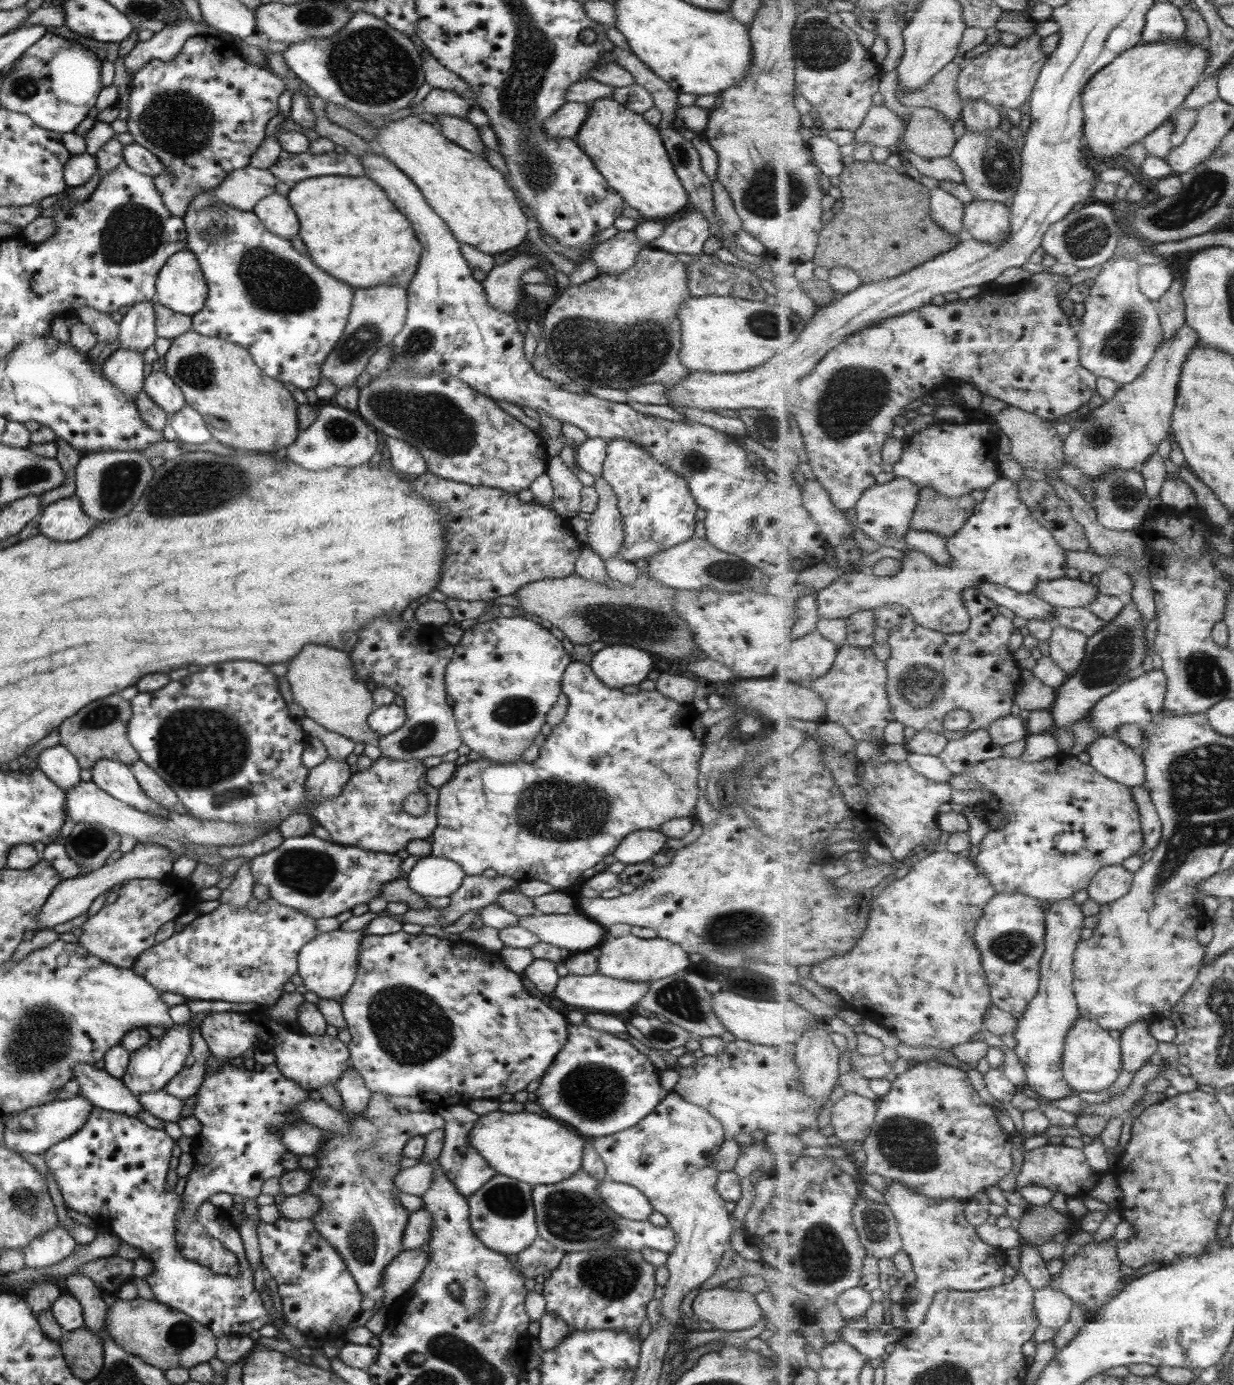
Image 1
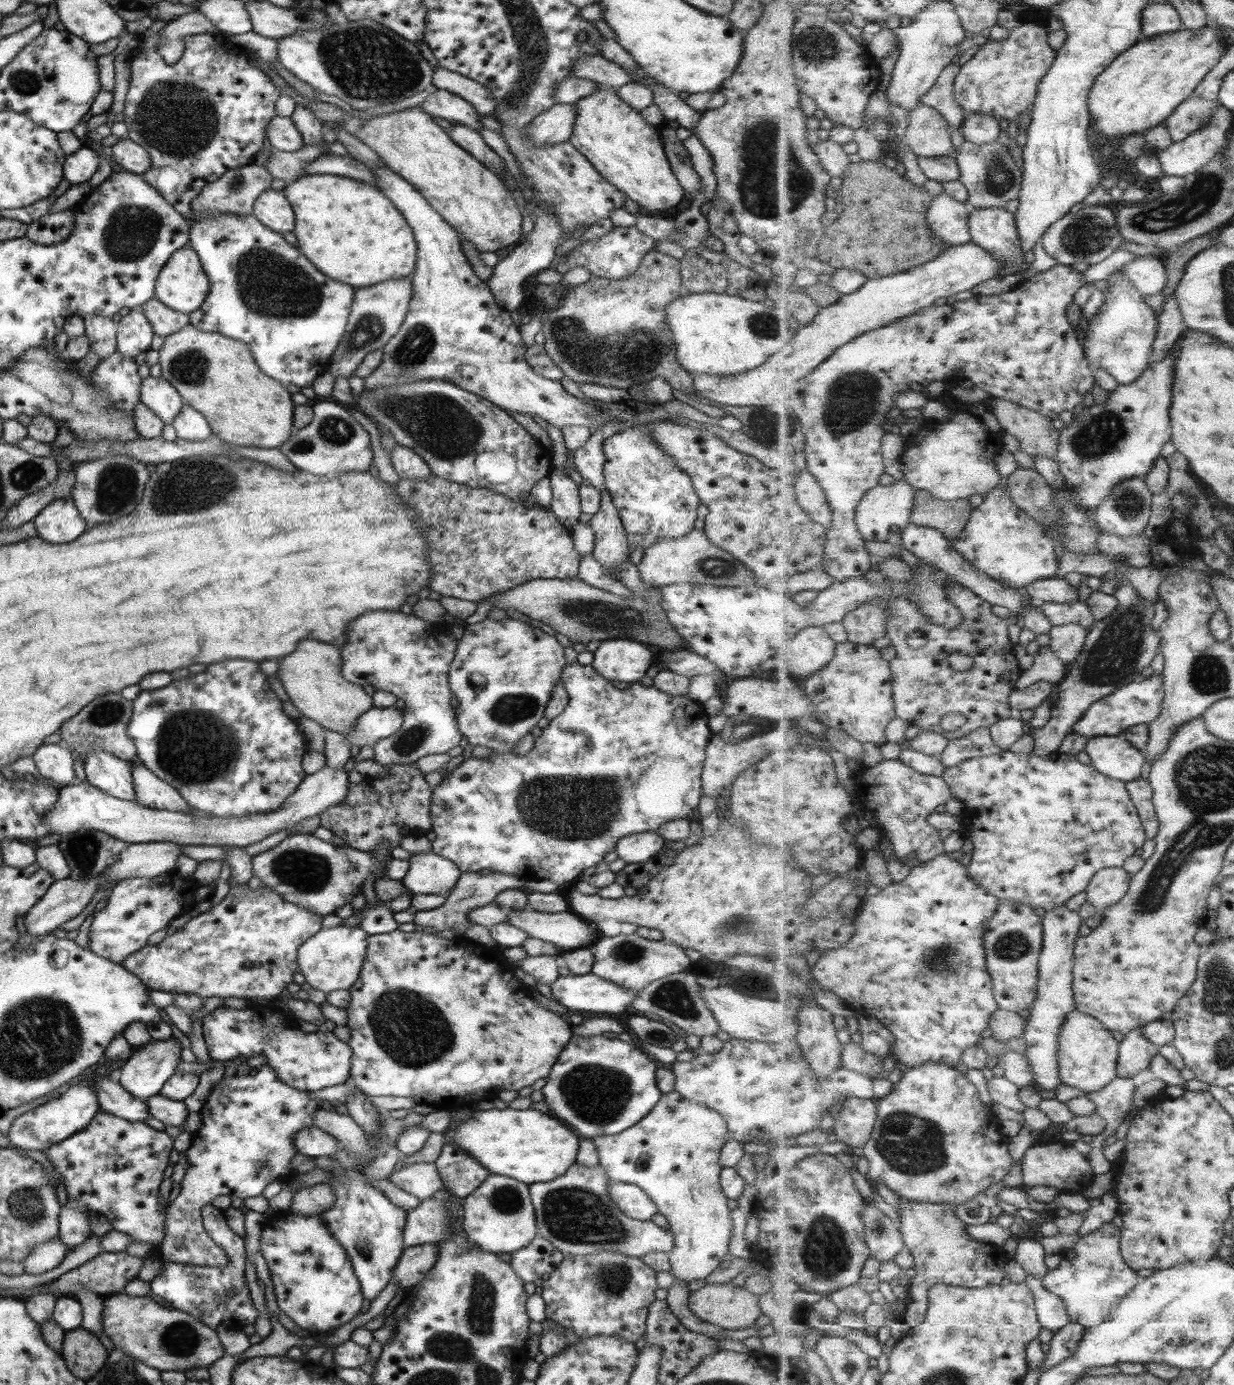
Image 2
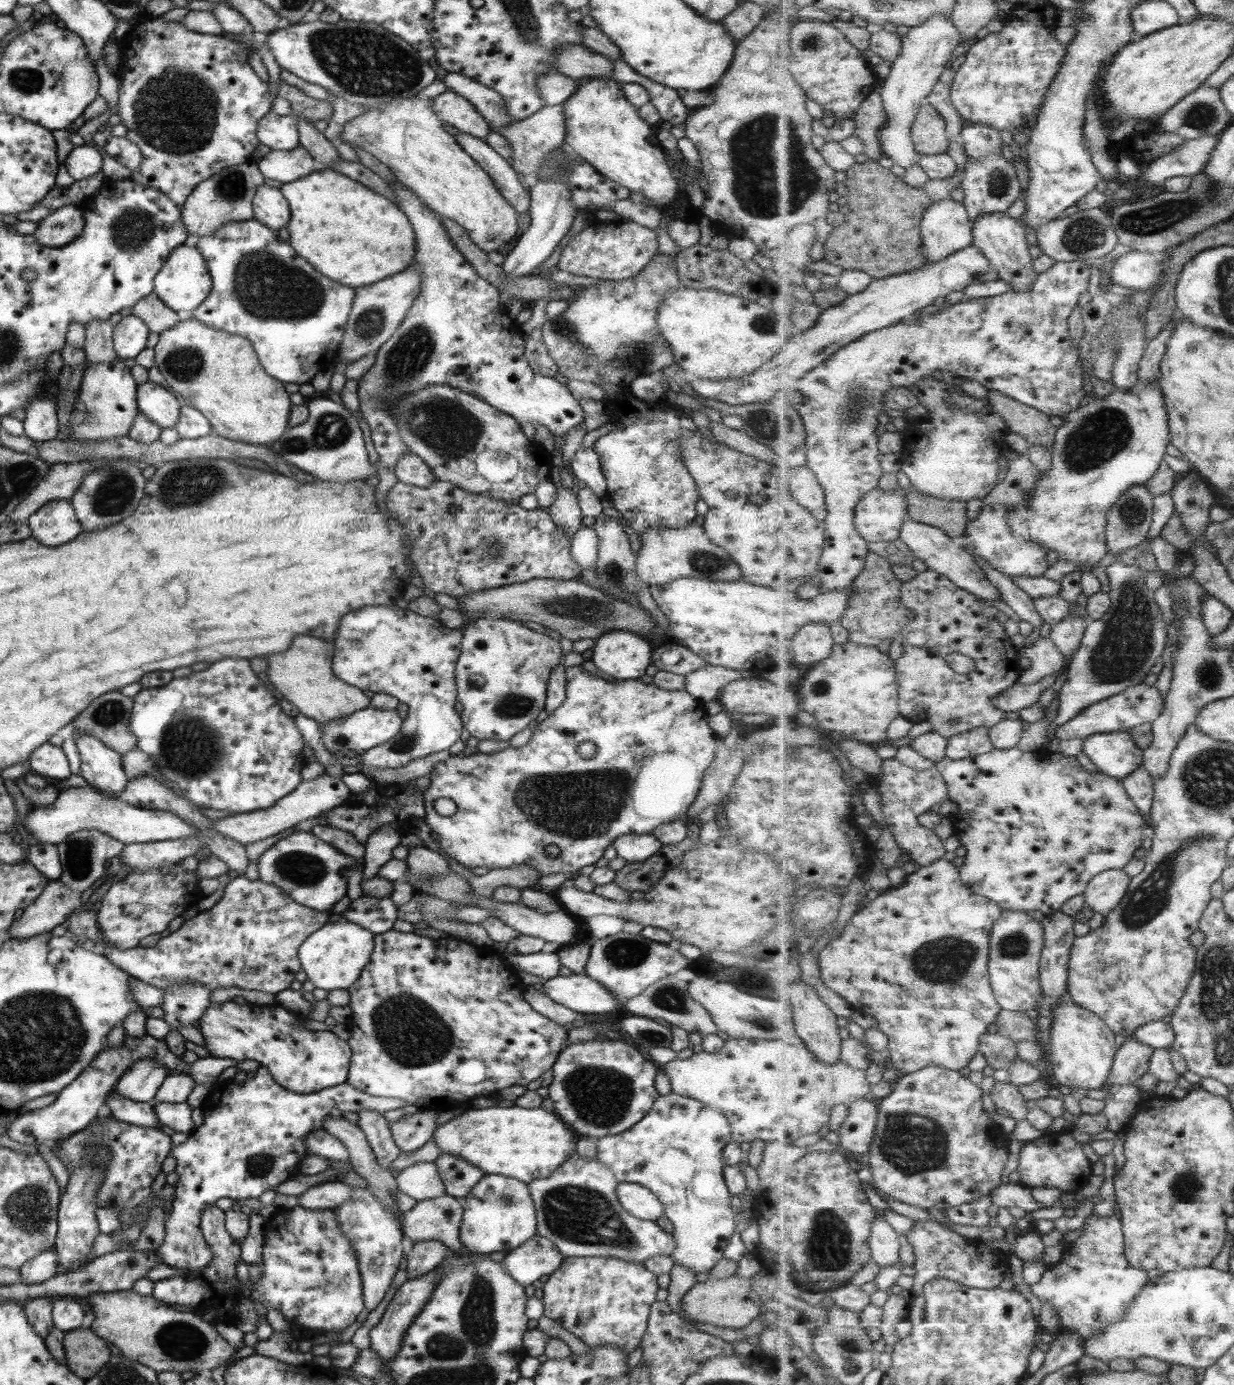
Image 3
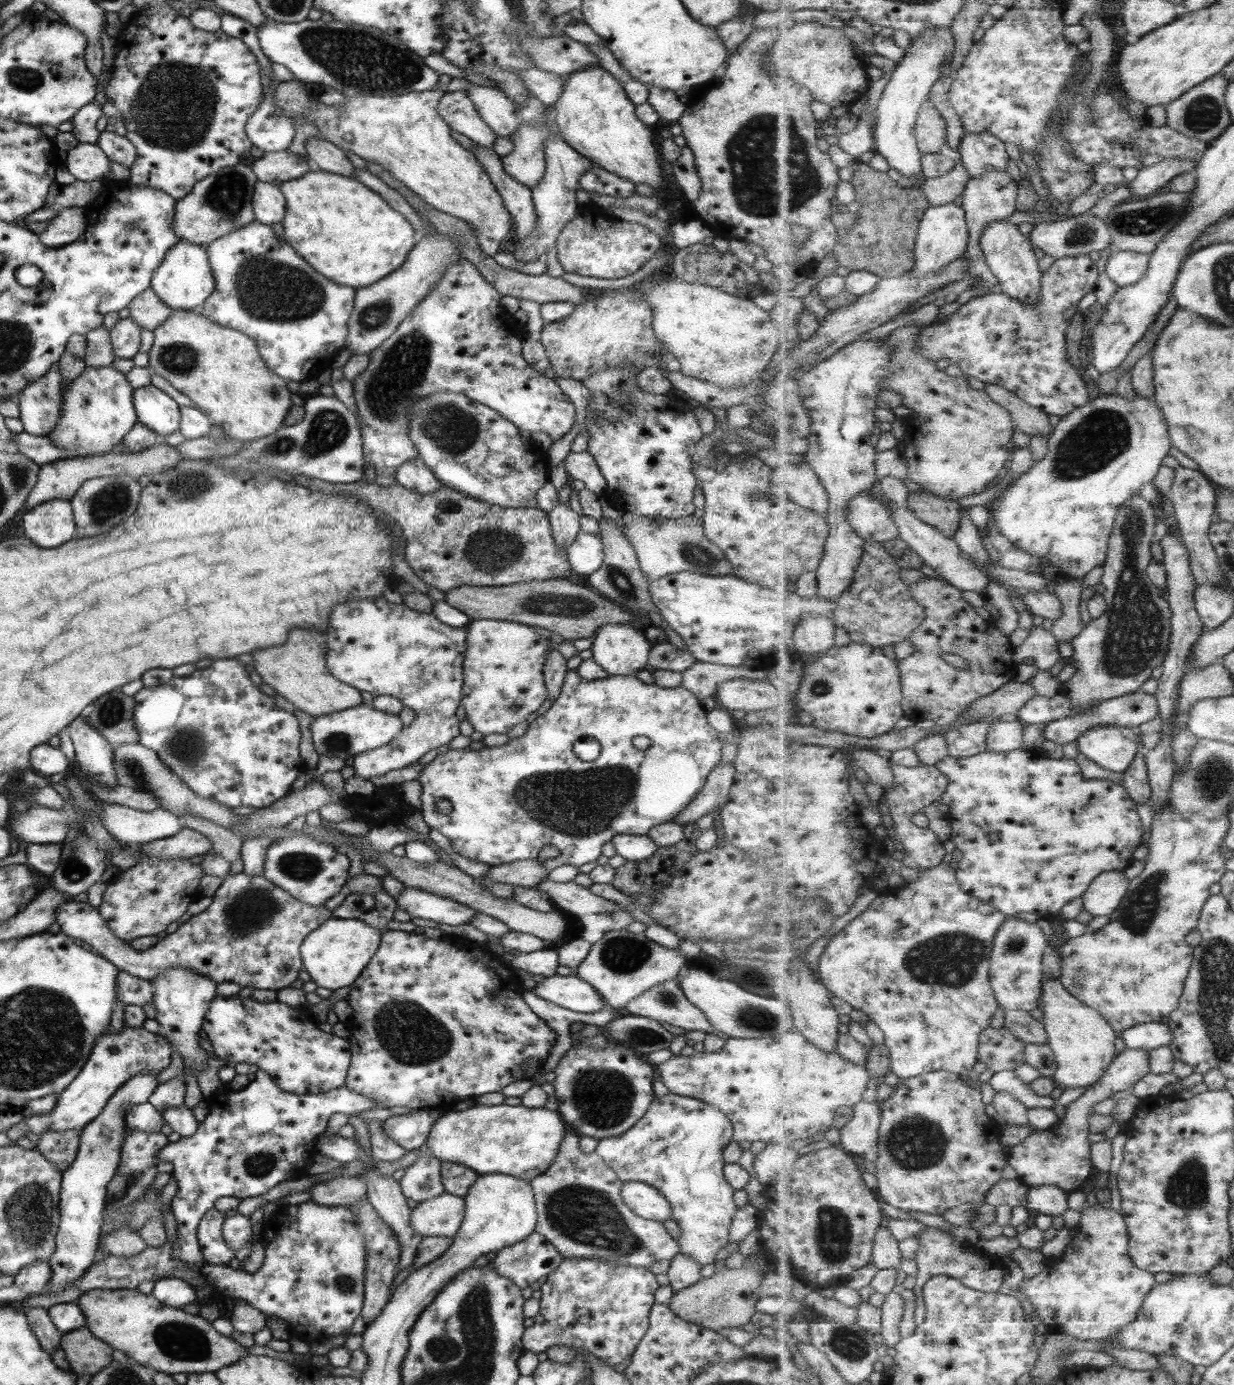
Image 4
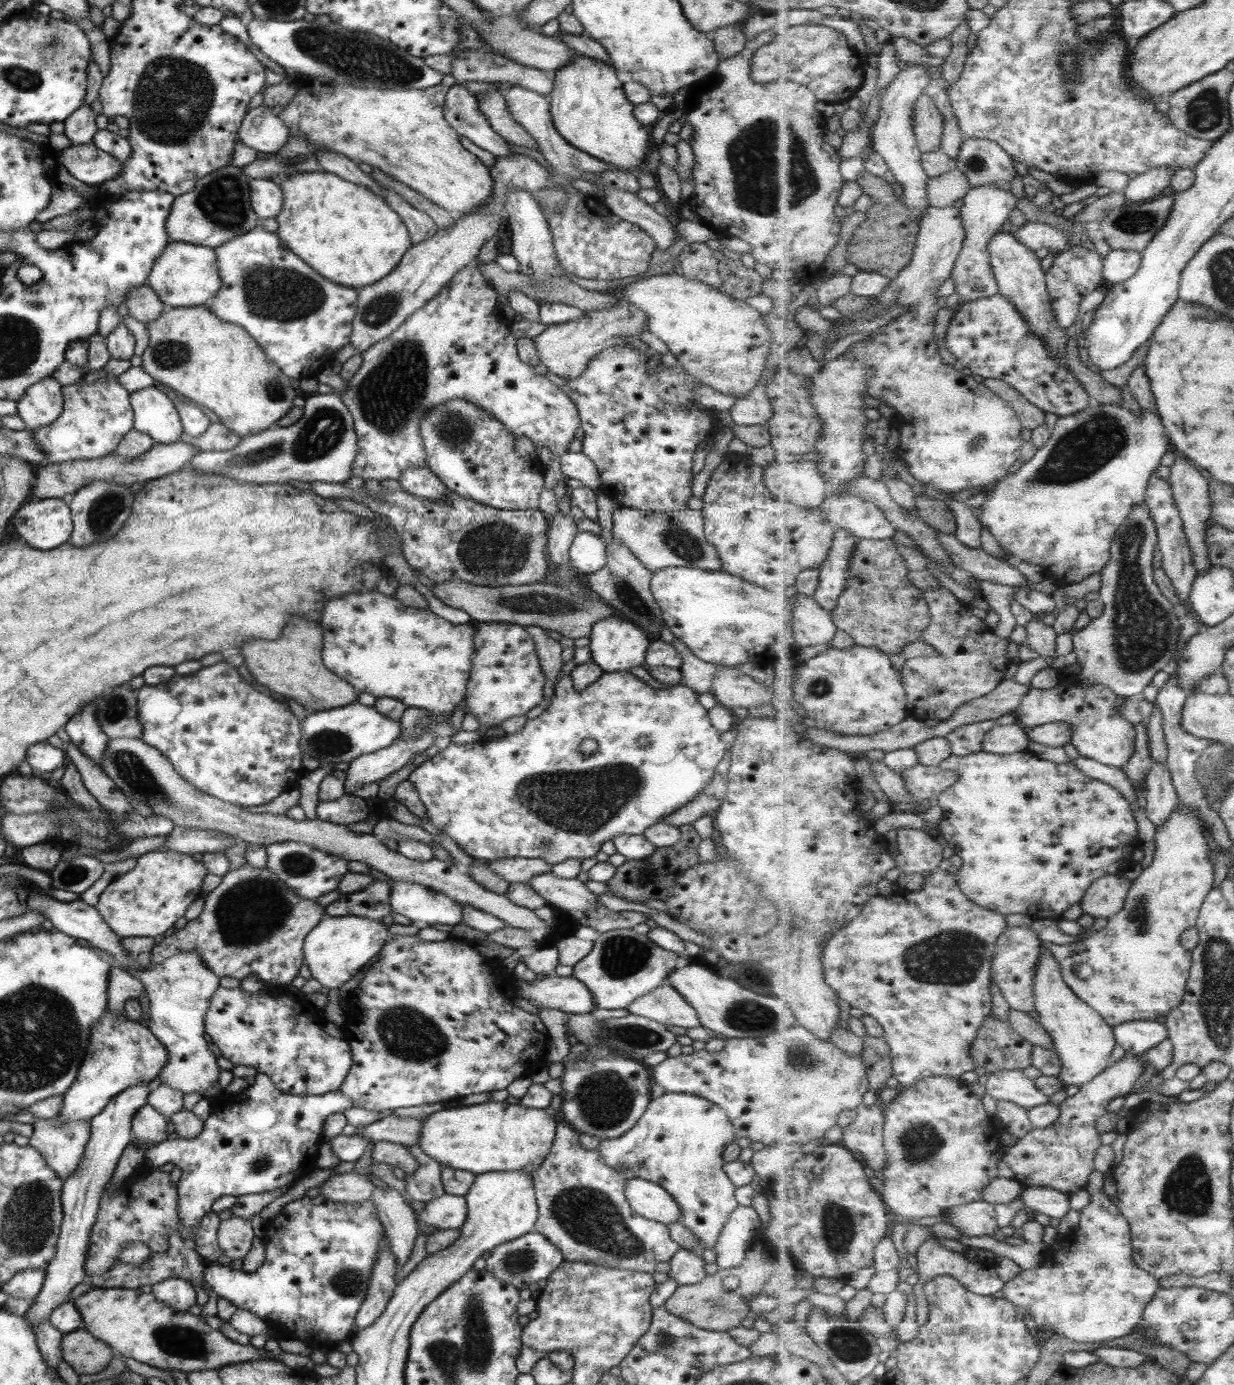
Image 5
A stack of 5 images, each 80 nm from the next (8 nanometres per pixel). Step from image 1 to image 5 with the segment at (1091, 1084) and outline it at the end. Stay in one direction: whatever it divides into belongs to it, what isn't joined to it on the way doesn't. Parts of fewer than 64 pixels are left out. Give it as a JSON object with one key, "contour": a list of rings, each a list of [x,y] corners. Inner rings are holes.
{"contour":[[[1053,953],[1041,955],[1039,966],[1036,968],[1034,990],[1036,1010],[1039,1012],[1038,1021],[1053,1037],[1055,1050],[1062,1060],[1062,1071],[1057,1077],[1067,1086],[1074,1084],[1081,1087],[1111,1067],[1109,1058],[1118,1045],[1114,1027],[1105,1022],[1104,1015],[1081,1000],[1065,982],[1060,962],[1057,962]]]}

